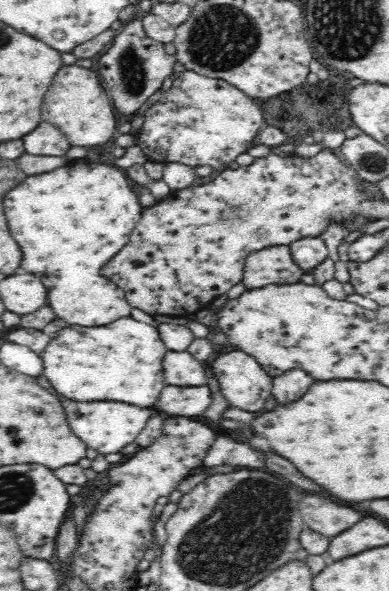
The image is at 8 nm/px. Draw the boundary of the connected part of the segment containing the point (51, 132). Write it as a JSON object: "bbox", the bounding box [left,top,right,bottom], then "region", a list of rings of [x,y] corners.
{"bbox":[23,122,71,156],"region":[[[41,122],[37,130],[23,138],[23,142],[25,150],[37,156],[65,156],[65,152],[71,148],[67,138],[47,122]]]}

